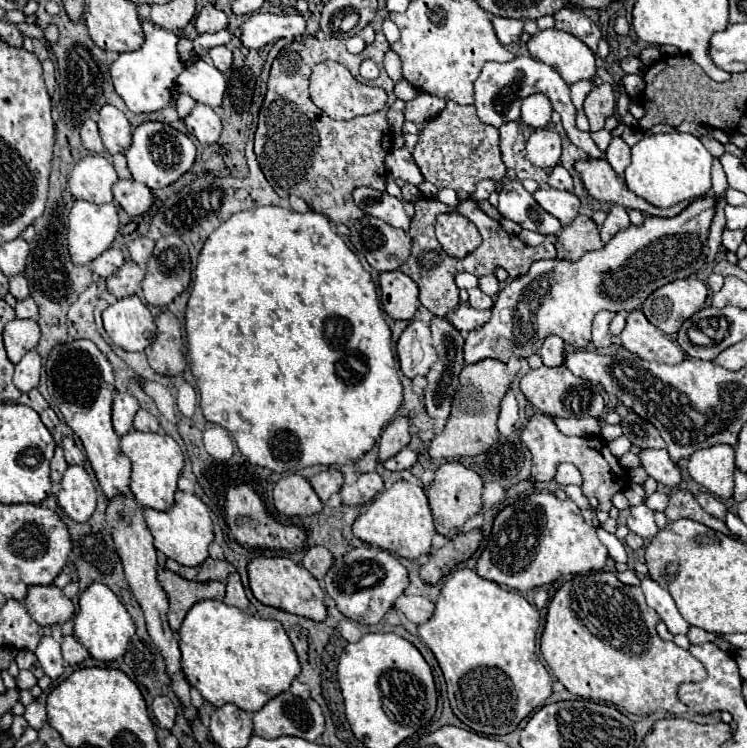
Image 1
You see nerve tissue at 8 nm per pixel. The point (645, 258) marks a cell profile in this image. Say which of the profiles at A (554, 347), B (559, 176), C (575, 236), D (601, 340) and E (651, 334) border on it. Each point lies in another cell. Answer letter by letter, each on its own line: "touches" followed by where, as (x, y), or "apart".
A: touches (558, 337)
B: apart
C: touches (581, 257)
D: touches (594, 316)
E: touches (633, 309)

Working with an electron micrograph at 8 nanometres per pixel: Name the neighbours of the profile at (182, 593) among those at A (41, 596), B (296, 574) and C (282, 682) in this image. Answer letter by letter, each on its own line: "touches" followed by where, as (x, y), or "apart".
A: apart
B: apart
C: touches (192, 606)

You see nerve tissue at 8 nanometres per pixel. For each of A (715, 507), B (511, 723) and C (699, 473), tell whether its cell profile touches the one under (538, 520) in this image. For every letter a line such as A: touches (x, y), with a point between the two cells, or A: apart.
A: apart
B: touches (497, 583)
C: apart

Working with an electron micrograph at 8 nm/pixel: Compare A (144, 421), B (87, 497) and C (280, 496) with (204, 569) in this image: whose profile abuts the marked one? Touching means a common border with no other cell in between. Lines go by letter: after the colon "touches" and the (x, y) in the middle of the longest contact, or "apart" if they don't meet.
A: apart
B: apart
C: apart

